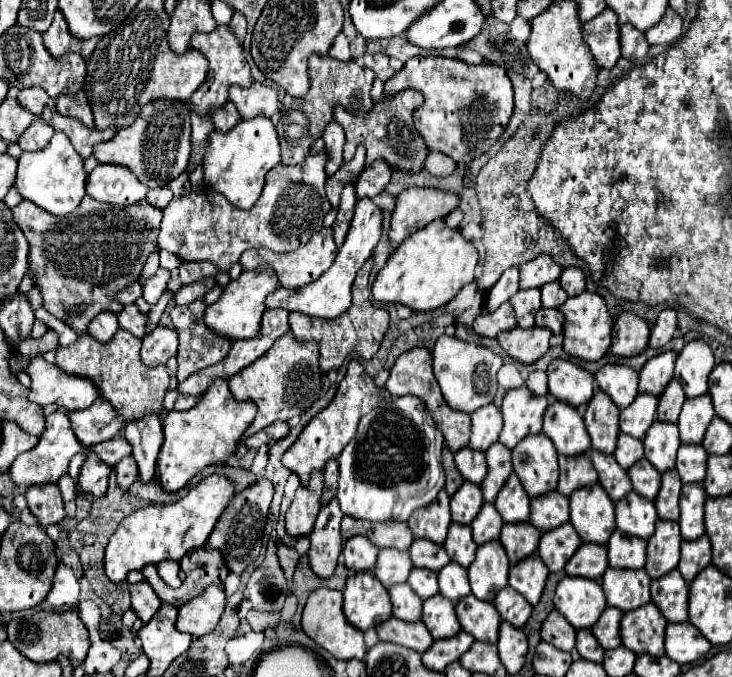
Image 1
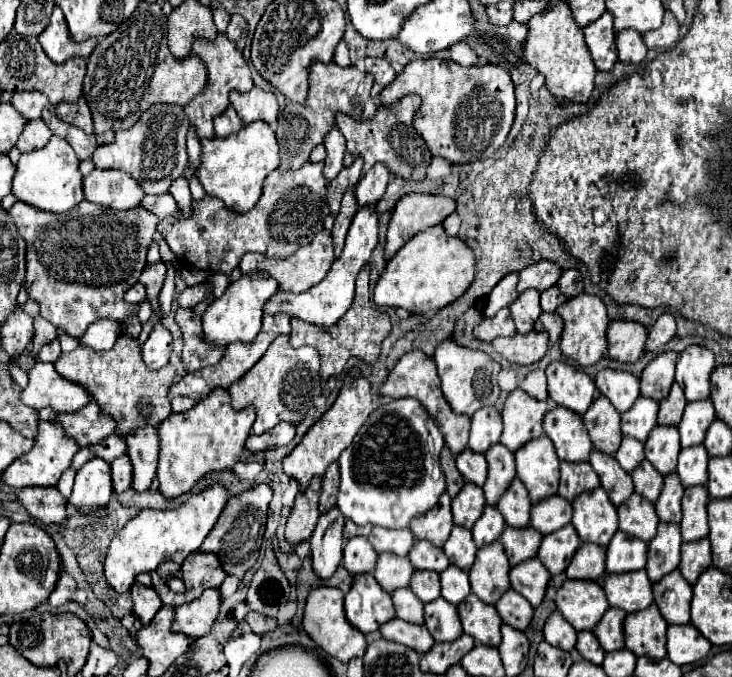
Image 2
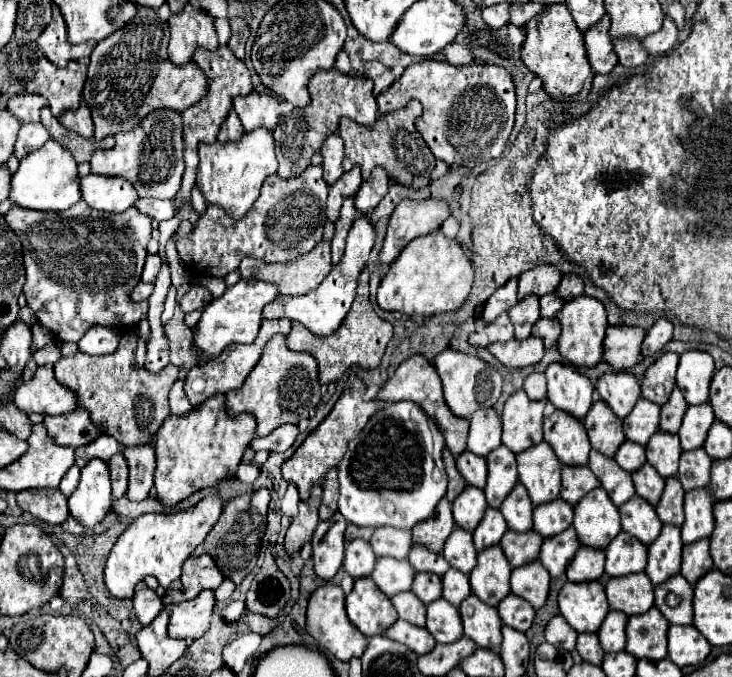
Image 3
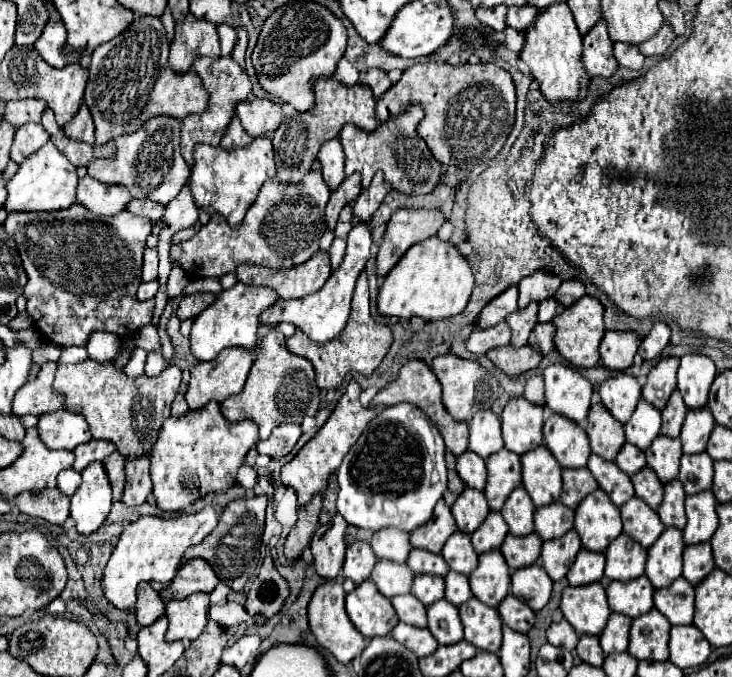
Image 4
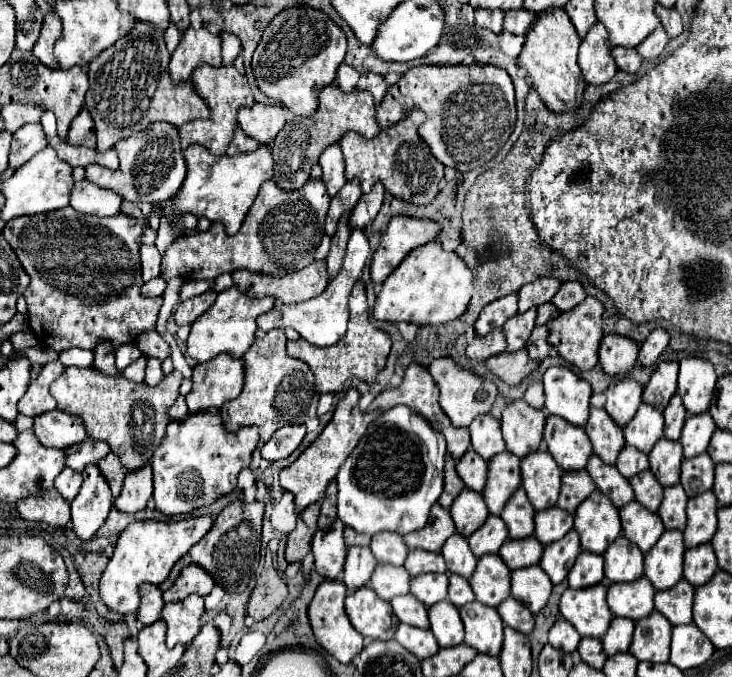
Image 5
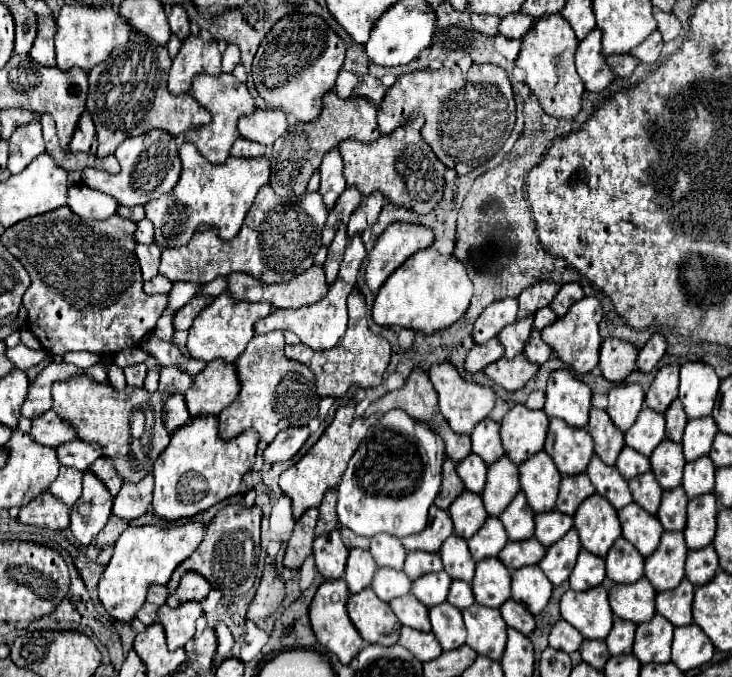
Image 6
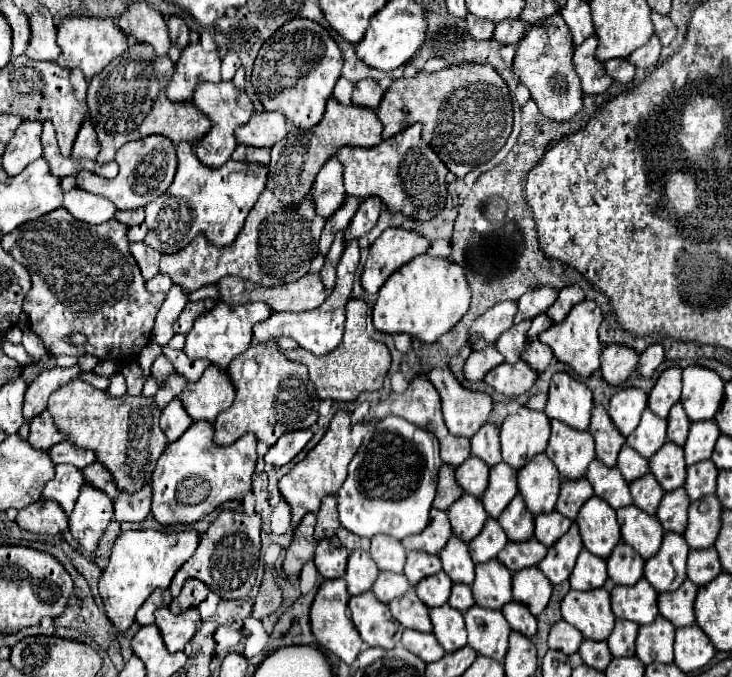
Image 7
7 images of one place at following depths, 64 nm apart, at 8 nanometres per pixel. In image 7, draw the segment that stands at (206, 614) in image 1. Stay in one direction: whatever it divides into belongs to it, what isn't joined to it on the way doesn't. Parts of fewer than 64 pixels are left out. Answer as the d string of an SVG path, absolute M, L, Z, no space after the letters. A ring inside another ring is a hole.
M192 606L180 614L172 614L170 608L158 608L154 624L160 628L166 648L170 652L178 652L184 650L186 642L196 634L198 622L200 622L198 608Z

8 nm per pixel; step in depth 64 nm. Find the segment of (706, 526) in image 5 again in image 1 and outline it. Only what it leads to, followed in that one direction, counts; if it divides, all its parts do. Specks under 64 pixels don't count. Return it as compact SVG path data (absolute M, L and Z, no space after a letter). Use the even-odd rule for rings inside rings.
M684 484L680 494L680 528L684 540L696 540L704 534L704 502L702 484Z

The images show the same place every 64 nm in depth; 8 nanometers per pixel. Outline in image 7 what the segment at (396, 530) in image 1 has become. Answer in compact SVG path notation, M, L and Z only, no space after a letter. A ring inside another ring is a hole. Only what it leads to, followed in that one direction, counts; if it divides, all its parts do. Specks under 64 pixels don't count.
M374 536L370 546L370 556L378 564L380 570L388 572L402 572L406 562L406 550L400 540L392 536Z

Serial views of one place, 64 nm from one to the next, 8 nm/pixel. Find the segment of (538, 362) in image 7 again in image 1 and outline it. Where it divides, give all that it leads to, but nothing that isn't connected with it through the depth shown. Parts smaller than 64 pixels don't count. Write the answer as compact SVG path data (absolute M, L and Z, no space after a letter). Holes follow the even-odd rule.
M540 308L540 312L536 314L536 326L546 326L554 334L562 332L562 324L564 324L564 314L556 308Z

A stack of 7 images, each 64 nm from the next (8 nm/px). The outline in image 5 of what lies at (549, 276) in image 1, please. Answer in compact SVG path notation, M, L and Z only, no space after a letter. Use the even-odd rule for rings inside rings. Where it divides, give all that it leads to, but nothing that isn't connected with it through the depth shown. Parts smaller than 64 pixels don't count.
M538 278L532 284L524 284L518 292L518 312L526 312L532 306L540 306L544 302L550 302L554 292L560 288L560 280L556 278Z

